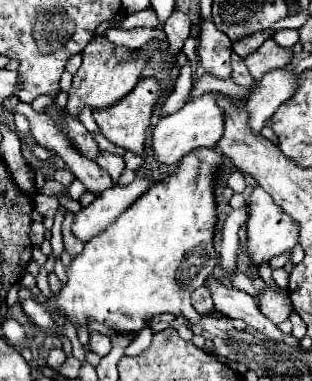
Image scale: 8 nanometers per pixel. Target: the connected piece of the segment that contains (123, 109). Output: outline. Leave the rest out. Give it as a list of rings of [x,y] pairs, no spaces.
[[[142,78],[134,90],[130,94],[126,94],[122,100],[118,100],[118,104],[112,104],[110,108],[98,110],[94,112],[94,122],[98,124],[100,132],[116,146],[130,150],[134,154],[142,154],[144,152],[144,140],[148,136],[150,130],[150,116],[152,116],[152,106],[160,94],[160,84],[156,78]]]

